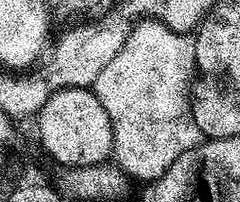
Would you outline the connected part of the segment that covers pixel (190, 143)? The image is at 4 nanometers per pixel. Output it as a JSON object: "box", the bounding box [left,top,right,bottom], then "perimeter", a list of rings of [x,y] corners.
{"box":[91,19,202,183],"perimeter":[[[140,19],[128,33],[126,43],[118,55],[103,68],[91,86],[97,99],[106,107],[114,131],[114,161],[121,174],[133,177],[139,183],[158,179],[186,151],[195,149],[202,139],[192,119],[190,90],[196,72],[196,42],[189,34],[175,33],[160,21]]]}

